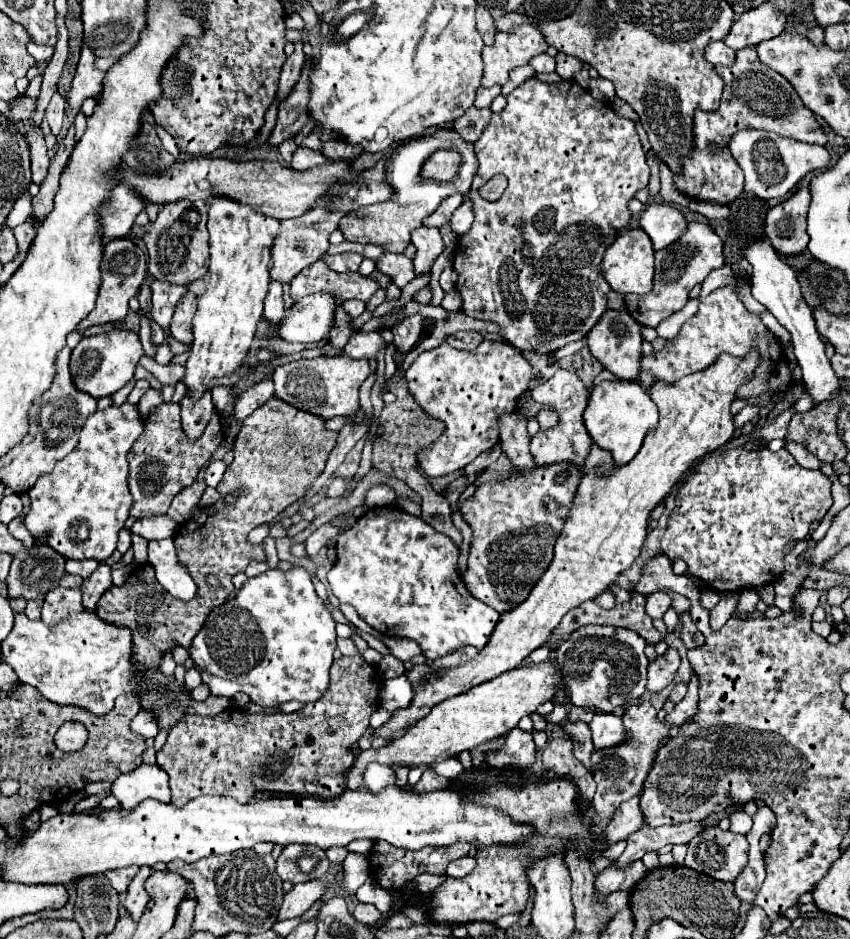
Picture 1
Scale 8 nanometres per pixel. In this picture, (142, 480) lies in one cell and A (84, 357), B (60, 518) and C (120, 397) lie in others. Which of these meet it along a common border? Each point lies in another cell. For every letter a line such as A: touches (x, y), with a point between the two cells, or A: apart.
A: apart
B: touches (128, 467)
C: apart

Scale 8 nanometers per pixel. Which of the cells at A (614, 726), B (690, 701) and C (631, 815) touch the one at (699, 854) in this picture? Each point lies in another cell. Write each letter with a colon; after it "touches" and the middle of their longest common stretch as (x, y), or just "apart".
A: apart
B: apart
C: apart

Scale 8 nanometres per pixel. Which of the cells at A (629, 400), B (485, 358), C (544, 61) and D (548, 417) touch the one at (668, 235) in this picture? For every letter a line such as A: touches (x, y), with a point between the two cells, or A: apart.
A: apart
B: apart
C: apart
D: apart

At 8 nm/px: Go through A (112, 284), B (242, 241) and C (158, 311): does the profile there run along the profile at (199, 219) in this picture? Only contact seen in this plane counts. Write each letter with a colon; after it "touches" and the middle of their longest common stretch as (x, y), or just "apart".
A: touches (147, 267)
B: touches (208, 236)
C: touches (171, 284)

